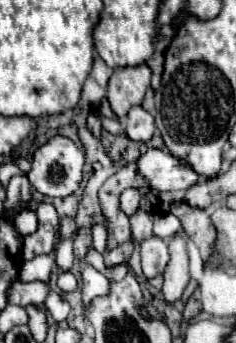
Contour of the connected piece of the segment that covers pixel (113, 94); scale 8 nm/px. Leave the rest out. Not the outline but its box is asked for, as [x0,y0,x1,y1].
[107,64,151,118]

